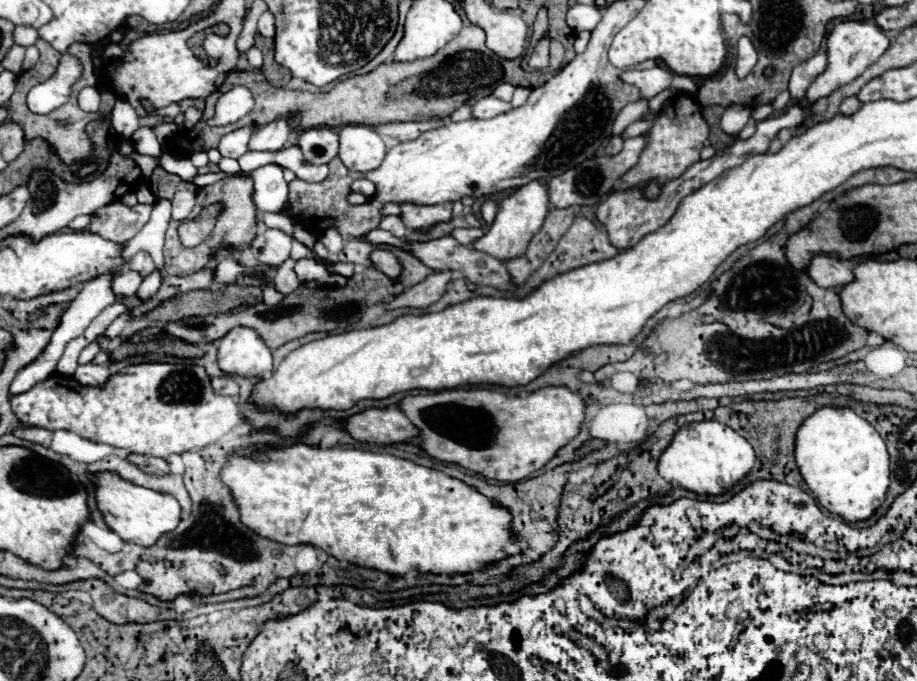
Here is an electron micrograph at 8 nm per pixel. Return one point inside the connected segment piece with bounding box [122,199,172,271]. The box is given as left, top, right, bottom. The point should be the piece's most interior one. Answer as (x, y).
(152, 235)

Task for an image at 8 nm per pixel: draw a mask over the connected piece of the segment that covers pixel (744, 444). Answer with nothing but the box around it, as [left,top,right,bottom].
[658,421,756,495]

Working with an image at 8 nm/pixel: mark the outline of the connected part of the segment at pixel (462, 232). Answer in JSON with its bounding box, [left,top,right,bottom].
[452,228,484,245]

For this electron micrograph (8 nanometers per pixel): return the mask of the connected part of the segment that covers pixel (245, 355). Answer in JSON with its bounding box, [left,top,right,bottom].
[218,327,272,377]

